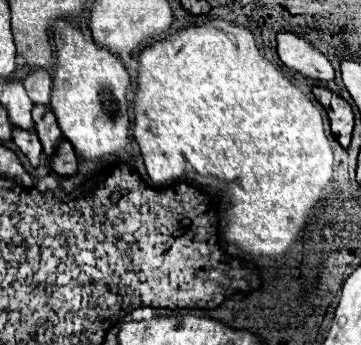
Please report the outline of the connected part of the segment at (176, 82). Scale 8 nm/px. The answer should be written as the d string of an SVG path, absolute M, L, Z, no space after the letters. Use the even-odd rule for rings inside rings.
M220 18L206 20L196 26L188 26L178 30L176 34L156 40L154 44L146 46L140 52L140 68L138 68L138 88L134 94L134 138L140 146L146 170L156 186L172 184L176 180L194 182L208 188L224 190L228 188L232 194L232 204L228 208L228 226L226 226L226 240L230 244L240 246L244 252L254 256L272 256L278 258L288 252L288 248L296 242L298 232L304 228L306 218L314 204L326 196L326 186L332 178L332 148L322 128L322 114L316 106L264 56L260 56L256 48L256 40L246 26L238 26L232 22L224 22Z

